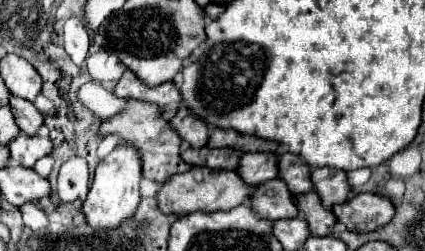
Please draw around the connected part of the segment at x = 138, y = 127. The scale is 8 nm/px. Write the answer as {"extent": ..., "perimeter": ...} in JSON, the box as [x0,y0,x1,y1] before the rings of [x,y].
{"extent":[100,99,190,181],"perimeter":[[[126,99],[126,105],[120,113],[112,115],[110,119],[104,119],[100,123],[100,135],[118,135],[120,145],[130,145],[140,153],[142,161],[142,177],[150,181],[166,181],[166,177],[174,173],[184,173],[190,169],[180,159],[180,137],[170,129],[168,121],[164,121],[158,113],[158,107],[152,103],[144,103],[138,99]]]}

